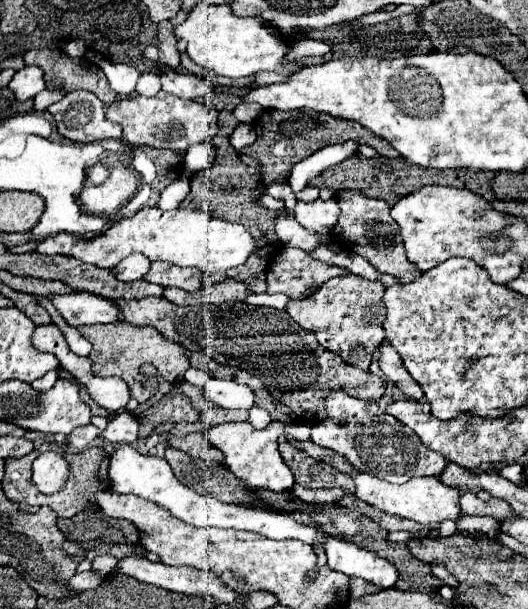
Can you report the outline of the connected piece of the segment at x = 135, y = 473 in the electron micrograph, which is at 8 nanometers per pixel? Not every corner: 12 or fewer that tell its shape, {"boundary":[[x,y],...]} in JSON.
{"boundary":[[122,444],[112,490],[136,494],[192,526],[316,544],[320,532],[264,508],[186,488],[164,458]]}

